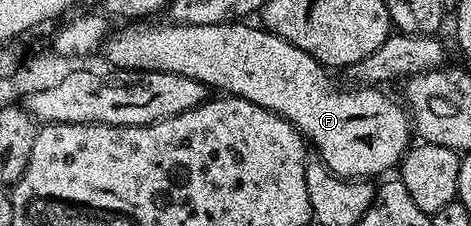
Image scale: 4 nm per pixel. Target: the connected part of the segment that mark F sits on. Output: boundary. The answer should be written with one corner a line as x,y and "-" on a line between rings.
133,22
112,33
103,45
103,53
117,70
138,72
170,72
183,74
203,82
206,88
221,94
241,96
269,112
284,116
297,127
310,145
317,147
316,155
329,167
330,172
346,178
374,178
388,168
396,169
410,147
411,117
400,99
391,97
377,86
333,88
333,80
325,65
311,54
299,50
291,42
279,38
264,27
252,28
249,22
230,22
195,26
164,22

